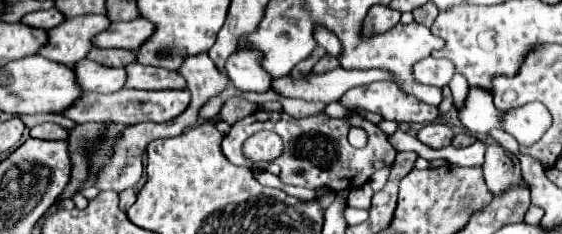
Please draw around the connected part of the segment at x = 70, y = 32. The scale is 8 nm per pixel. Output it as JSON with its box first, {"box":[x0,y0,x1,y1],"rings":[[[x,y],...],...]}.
{"box":[38,16,110,66],"rings":[[[76,16],[66,18],[56,28],[48,30],[48,42],[40,48],[38,56],[48,60],[72,66],[74,62],[82,60],[88,50],[92,48],[92,38],[106,30],[110,20],[106,16]]]}

